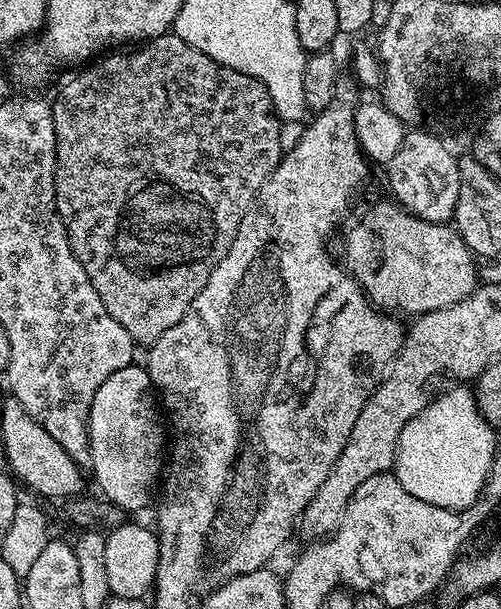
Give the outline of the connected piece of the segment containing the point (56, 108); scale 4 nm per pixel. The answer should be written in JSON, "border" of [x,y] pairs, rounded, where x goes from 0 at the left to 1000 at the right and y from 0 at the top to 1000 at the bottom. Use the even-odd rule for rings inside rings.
{"border":[[[345,54],[315,57],[311,62],[289,66],[281,74],[269,77],[275,77],[269,84],[251,84],[246,90],[214,89],[210,94],[204,94],[214,94],[214,97],[198,95],[194,100],[166,108],[162,115],[158,115],[166,117],[160,118],[158,123],[144,125],[142,130],[118,146],[116,158],[104,163],[108,217],[112,218],[108,328],[112,330],[116,353],[124,358],[124,368],[132,378],[132,388],[140,397],[144,415],[152,422],[152,429],[160,429],[160,435],[168,435],[168,448],[176,448],[176,461],[184,461],[192,481],[200,481],[200,494],[208,494],[208,507],[216,507],[216,514],[224,514],[224,521],[232,521],[232,527],[240,527],[240,534],[248,534],[248,540],[255,540],[255,547],[267,557],[269,565],[299,567],[305,565],[309,557],[317,557],[329,544],[343,540],[343,534],[351,534],[351,527],[359,527],[359,521],[367,521],[367,514],[375,514],[383,494],[399,481],[399,475],[407,475],[407,468],[415,461],[423,442],[441,429],[447,415],[455,415],[455,409],[463,402],[463,396],[475,381],[479,363],[489,356],[491,348],[499,345],[501,337],[507,335],[507,325],[511,325],[517,310],[527,304],[527,297],[547,282],[551,271],[563,263],[567,253],[567,240],[563,241],[563,213],[567,213],[567,209],[555,190],[547,186],[547,167],[539,163],[535,146],[517,130],[505,130],[495,120],[479,120],[471,113],[463,113],[455,107],[447,107],[439,100],[431,100],[423,94],[399,87],[399,80],[375,74],[375,67],[367,67],[355,57]]]}

